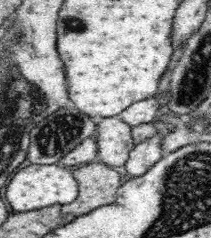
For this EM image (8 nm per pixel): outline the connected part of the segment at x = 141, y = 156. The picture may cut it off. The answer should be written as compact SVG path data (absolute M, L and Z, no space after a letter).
M156 132L151 138L136 143L125 164L128 174L142 176L162 158L162 141L165 136Z

